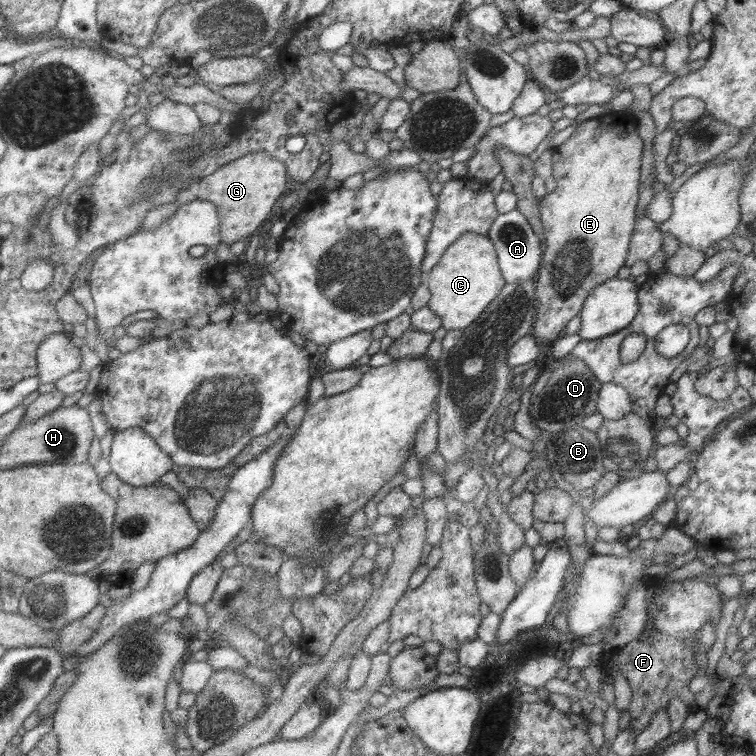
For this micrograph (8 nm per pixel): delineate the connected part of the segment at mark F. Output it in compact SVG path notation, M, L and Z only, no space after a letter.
M694 579L683 580L673 586L670 582L667 589L660 588L656 598L648 605L648 618L653 619L653 632L645 640L639 637L633 642L611 651L613 670L620 670L629 682L632 695L628 703L630 716L629 727L633 736L637 736L645 724L653 718L659 709L666 710L674 697L691 710L697 709L694 695L689 691L691 678L698 676L699 667L695 663L695 637L704 626L715 628L721 618L723 601L715 586L705 581Z

